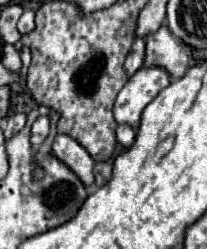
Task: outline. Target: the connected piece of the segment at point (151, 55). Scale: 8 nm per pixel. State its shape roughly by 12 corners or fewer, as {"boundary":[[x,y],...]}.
{"boundary":[[167,24],[151,32],[145,66],[161,66],[183,78],[189,54]]}

